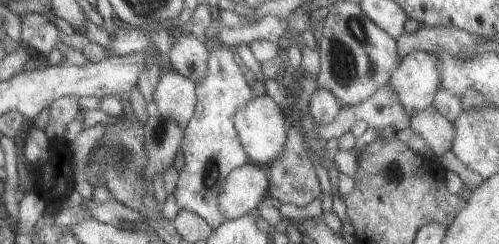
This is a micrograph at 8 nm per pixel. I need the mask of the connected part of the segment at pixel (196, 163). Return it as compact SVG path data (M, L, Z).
M212 48L205 61L204 77L194 83L194 108L187 125L182 129L181 155L183 167L177 177L177 185L172 191L173 199L180 211L195 213L212 228L218 227L224 220L221 213L215 208L216 196L221 188L223 179L229 171L248 162L246 154L241 148L234 129L234 116L253 98L249 87L249 75L240 63L235 64L233 53L235 50L225 48Z

